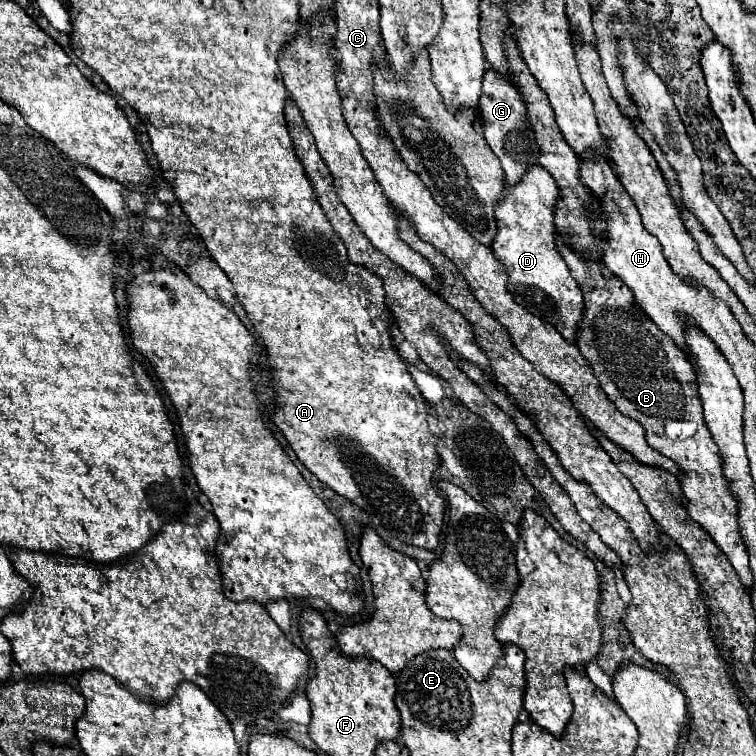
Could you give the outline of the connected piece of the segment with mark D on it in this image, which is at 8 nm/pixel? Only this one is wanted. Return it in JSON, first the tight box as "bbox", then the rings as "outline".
{"bbox":[491,165,583,343],"outline":[[[533,165],[515,185],[505,185],[505,195],[495,205],[497,233],[491,241],[491,249],[509,275],[507,291],[513,299],[531,315],[551,323],[569,343],[573,343],[577,323],[583,315],[583,295],[579,285],[571,279],[561,255],[555,251],[553,205],[557,197],[559,189],[541,165]]]}

